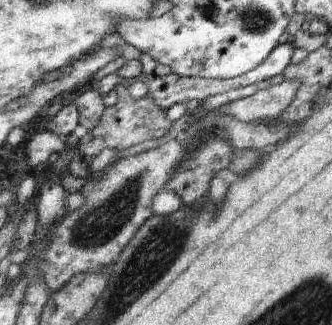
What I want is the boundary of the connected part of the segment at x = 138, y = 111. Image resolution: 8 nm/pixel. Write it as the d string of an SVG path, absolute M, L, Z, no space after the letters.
M116 85L115 91L117 92L117 102L105 109L98 125L88 131L88 134L78 142L79 153L87 161L94 159L96 155L100 155L104 149L121 150L126 149L126 147L134 147L134 145L144 143L144 141L150 141L150 139L160 139L172 127L173 123L168 121L166 112L154 101L150 91L138 100L130 95L128 86Z

